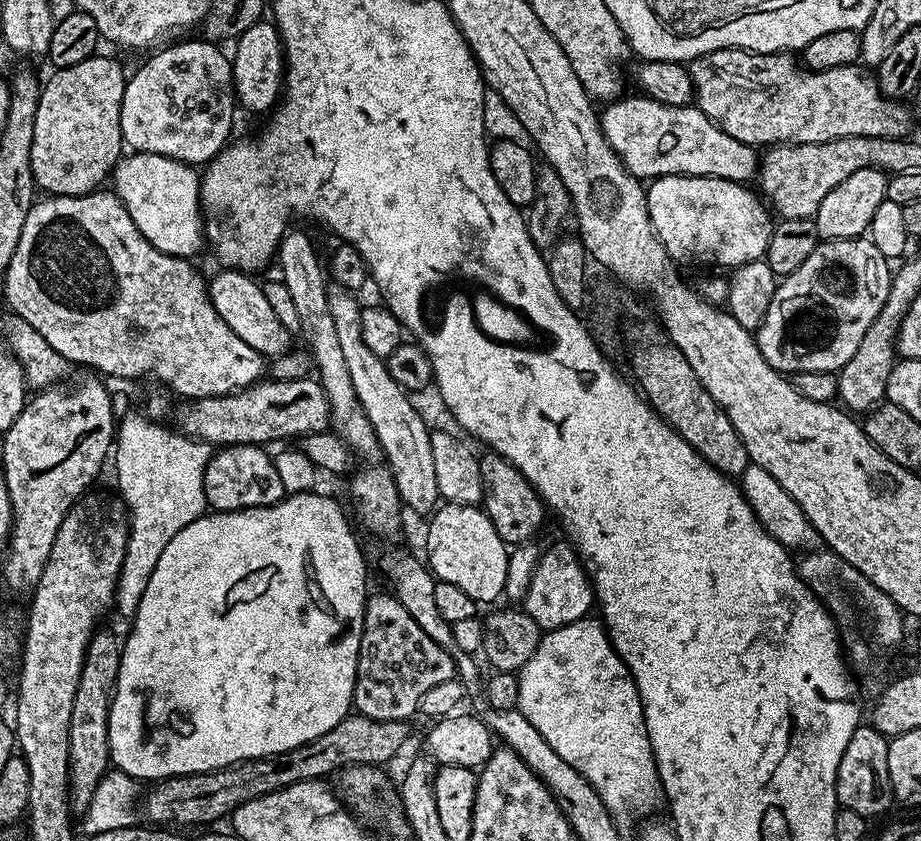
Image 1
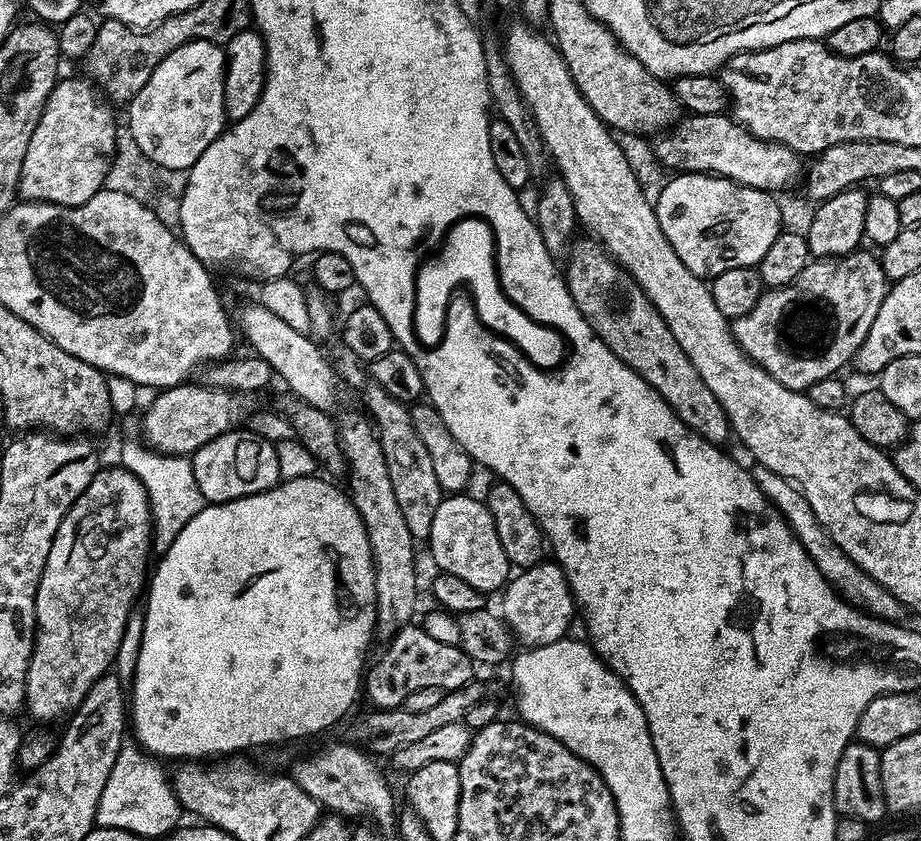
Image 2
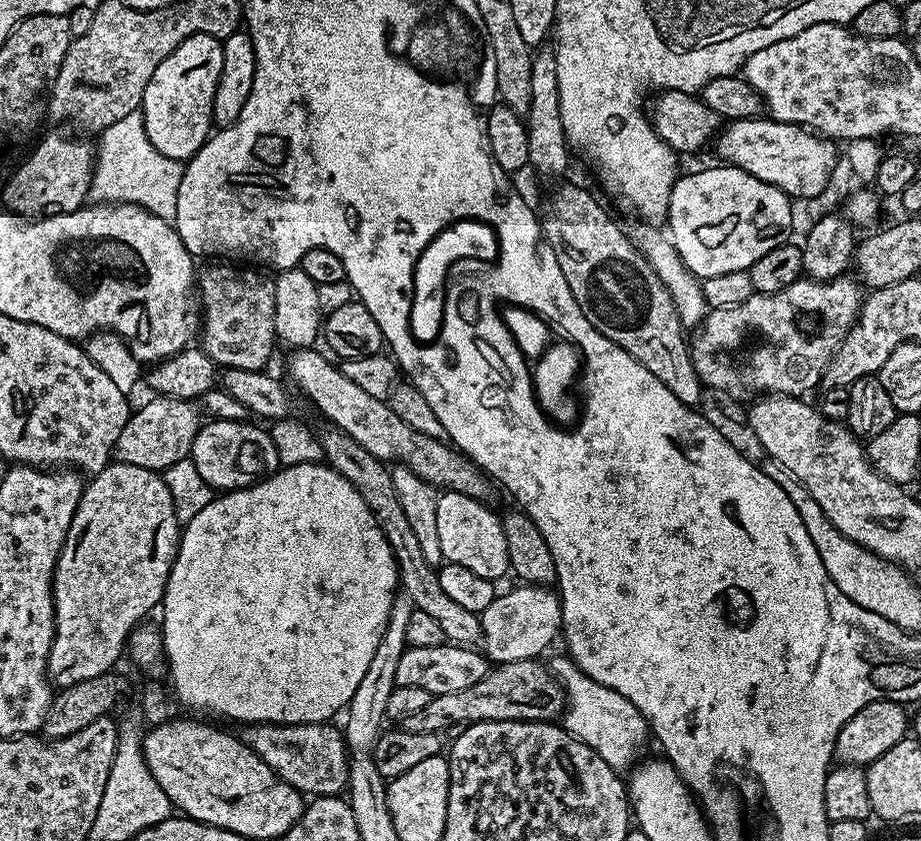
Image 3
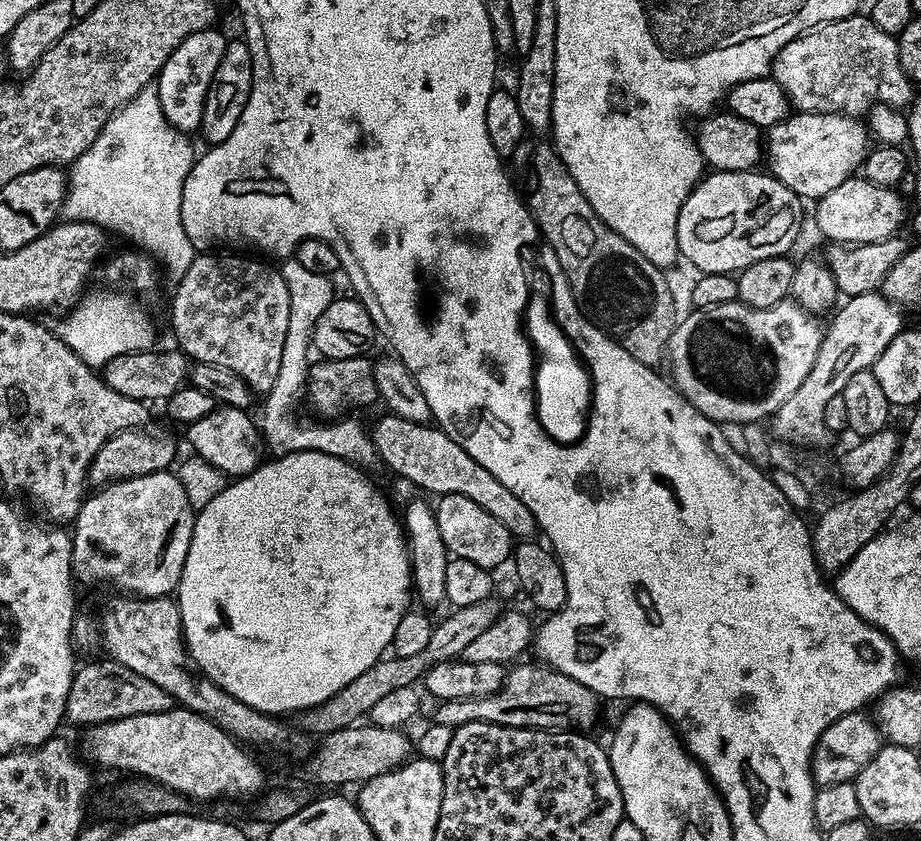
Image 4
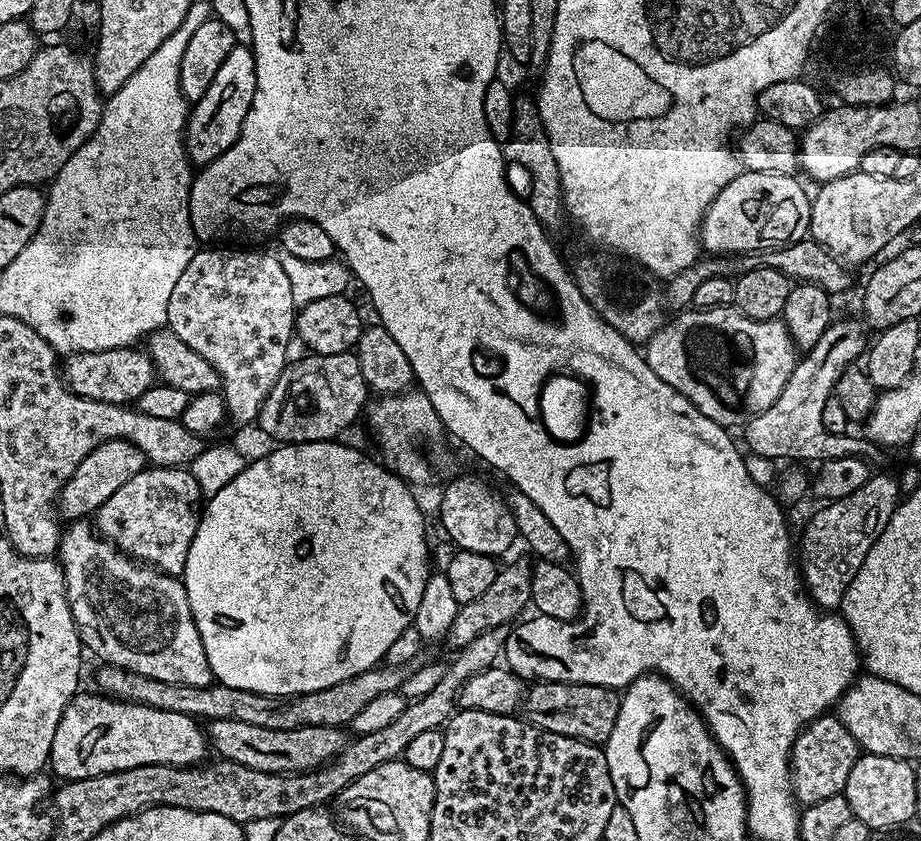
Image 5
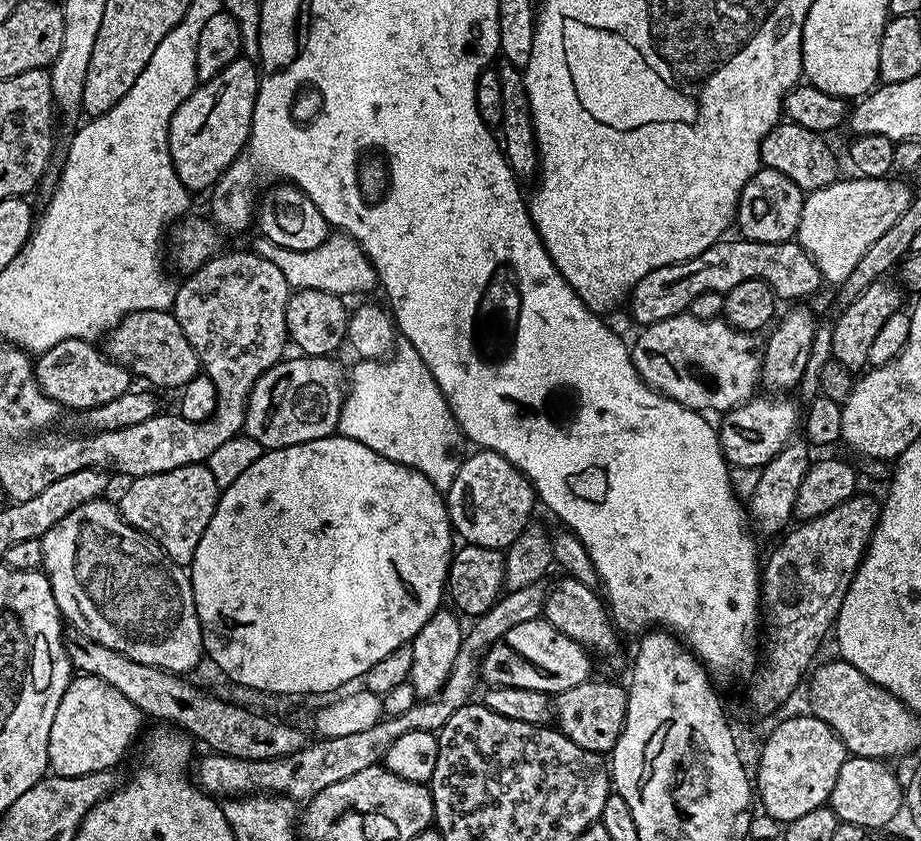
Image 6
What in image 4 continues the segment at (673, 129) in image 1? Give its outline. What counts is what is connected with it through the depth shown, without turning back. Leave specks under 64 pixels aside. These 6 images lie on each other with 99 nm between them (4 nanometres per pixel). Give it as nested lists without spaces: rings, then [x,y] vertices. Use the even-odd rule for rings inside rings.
[[[796,112],[789,114],[782,122],[778,122],[766,132],[766,164],[767,171],[782,186],[794,190],[794,194],[805,201],[816,202],[841,186],[842,182],[855,177],[861,171],[865,158],[870,151],[870,132],[864,128],[859,119],[854,116],[844,116],[840,112]]]

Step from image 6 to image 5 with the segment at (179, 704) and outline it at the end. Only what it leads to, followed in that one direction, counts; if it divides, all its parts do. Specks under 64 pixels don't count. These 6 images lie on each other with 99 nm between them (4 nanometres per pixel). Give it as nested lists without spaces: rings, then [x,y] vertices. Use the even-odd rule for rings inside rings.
[[[230,718],[211,721],[206,735],[210,748],[219,759],[250,766],[250,770],[262,770],[270,774],[283,772],[309,772],[329,764],[346,743],[344,728],[330,726],[302,726],[302,730],[270,730],[253,726],[251,722],[238,722]]]

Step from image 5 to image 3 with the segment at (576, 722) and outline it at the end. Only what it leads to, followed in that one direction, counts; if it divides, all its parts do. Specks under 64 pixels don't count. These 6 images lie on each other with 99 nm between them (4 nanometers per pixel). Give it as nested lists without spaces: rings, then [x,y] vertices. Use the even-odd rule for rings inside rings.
[[[539,659],[506,662],[489,667],[486,678],[451,694],[432,696],[422,710],[402,722],[414,734],[447,733],[452,724],[476,724],[479,720],[542,720],[552,722],[566,707],[564,688],[556,681],[551,667]]]

